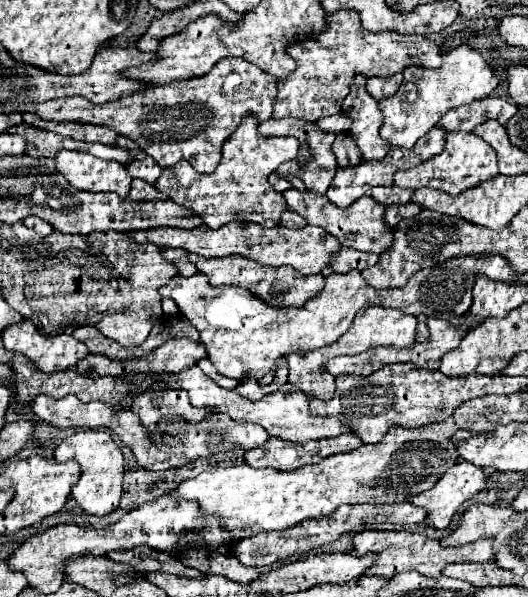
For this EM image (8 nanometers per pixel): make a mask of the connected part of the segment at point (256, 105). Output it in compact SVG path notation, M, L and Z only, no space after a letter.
M223 58L213 66L209 74L203 74L201 78L191 78L185 82L171 82L165 86L145 86L143 90L123 96L115 102L105 102L105 104L93 104L81 96L73 98L57 98L53 102L43 102L41 104L41 118L51 120L51 122L83 122L83 124L99 124L99 126L109 126L121 136L131 138L137 142L137 146L153 156L159 166L167 168L173 166L179 160L187 160L195 170L199 172L213 172L221 160L221 146L223 142L239 128L239 124L253 116L259 122L265 122L271 118L273 112L273 102L277 96L277 78L271 74L265 74L265 70L253 66L245 58Z

